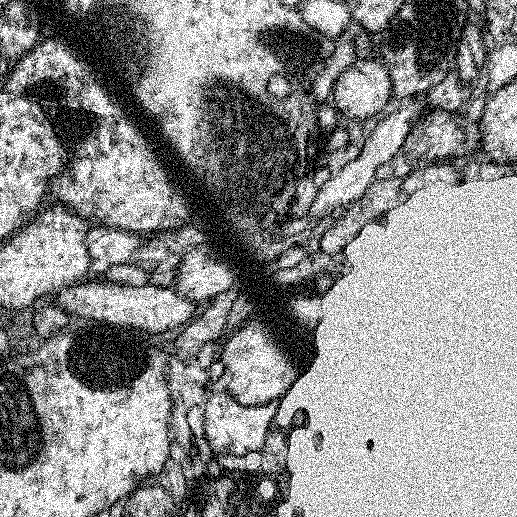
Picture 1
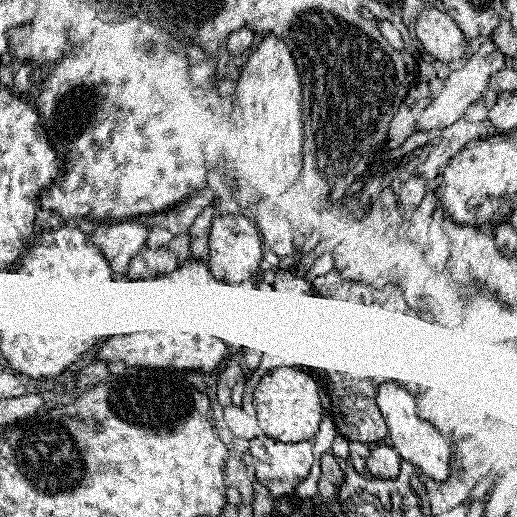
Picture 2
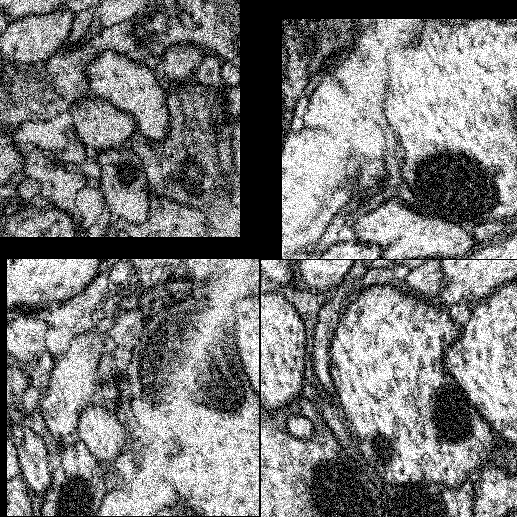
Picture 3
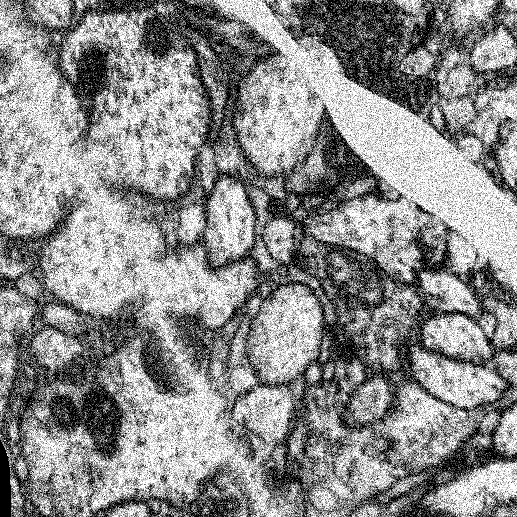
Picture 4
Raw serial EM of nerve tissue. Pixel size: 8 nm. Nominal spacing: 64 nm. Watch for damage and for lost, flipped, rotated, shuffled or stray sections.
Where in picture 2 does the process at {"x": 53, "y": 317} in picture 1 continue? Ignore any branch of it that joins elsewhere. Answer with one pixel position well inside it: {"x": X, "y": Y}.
{"x": 97, "y": 371}

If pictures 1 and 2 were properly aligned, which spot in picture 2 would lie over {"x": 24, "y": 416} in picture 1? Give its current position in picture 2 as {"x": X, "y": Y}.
{"x": 62, "y": 450}

